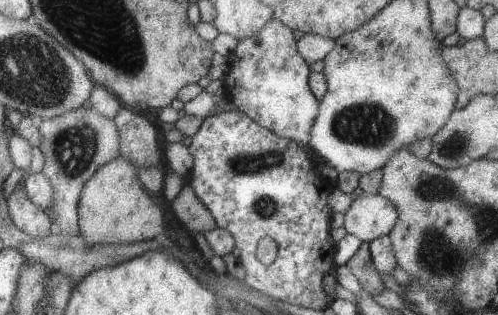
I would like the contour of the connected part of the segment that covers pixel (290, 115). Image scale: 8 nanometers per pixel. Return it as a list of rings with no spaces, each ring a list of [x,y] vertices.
[[[273,17],[257,35],[245,37],[239,41],[237,49],[233,51],[233,57],[231,57],[231,69],[224,80],[227,81],[225,85],[227,85],[227,94],[230,100],[245,115],[281,137],[309,145],[311,129],[313,129],[315,117],[319,115],[320,101],[313,93],[309,83],[311,73],[309,64],[299,51],[293,29]]]

